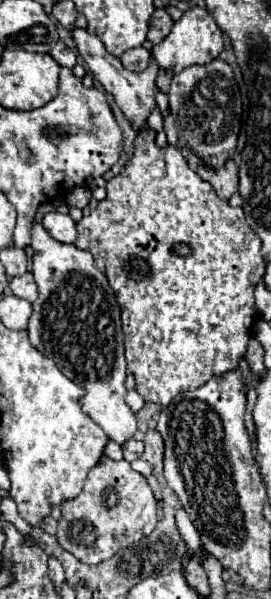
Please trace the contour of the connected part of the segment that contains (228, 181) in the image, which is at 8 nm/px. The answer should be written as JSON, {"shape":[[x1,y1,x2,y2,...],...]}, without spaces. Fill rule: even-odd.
{"shape":[[181,150,183,158,187,160,189,168,193,168,205,182,209,182,217,196,221,200,229,200,237,188,239,188,239,174,237,174,237,166,235,162,227,162,227,166,223,166,223,170,207,170,207,166,203,166,203,162,199,162,199,158,195,158,195,154,191,154,191,150]]}

